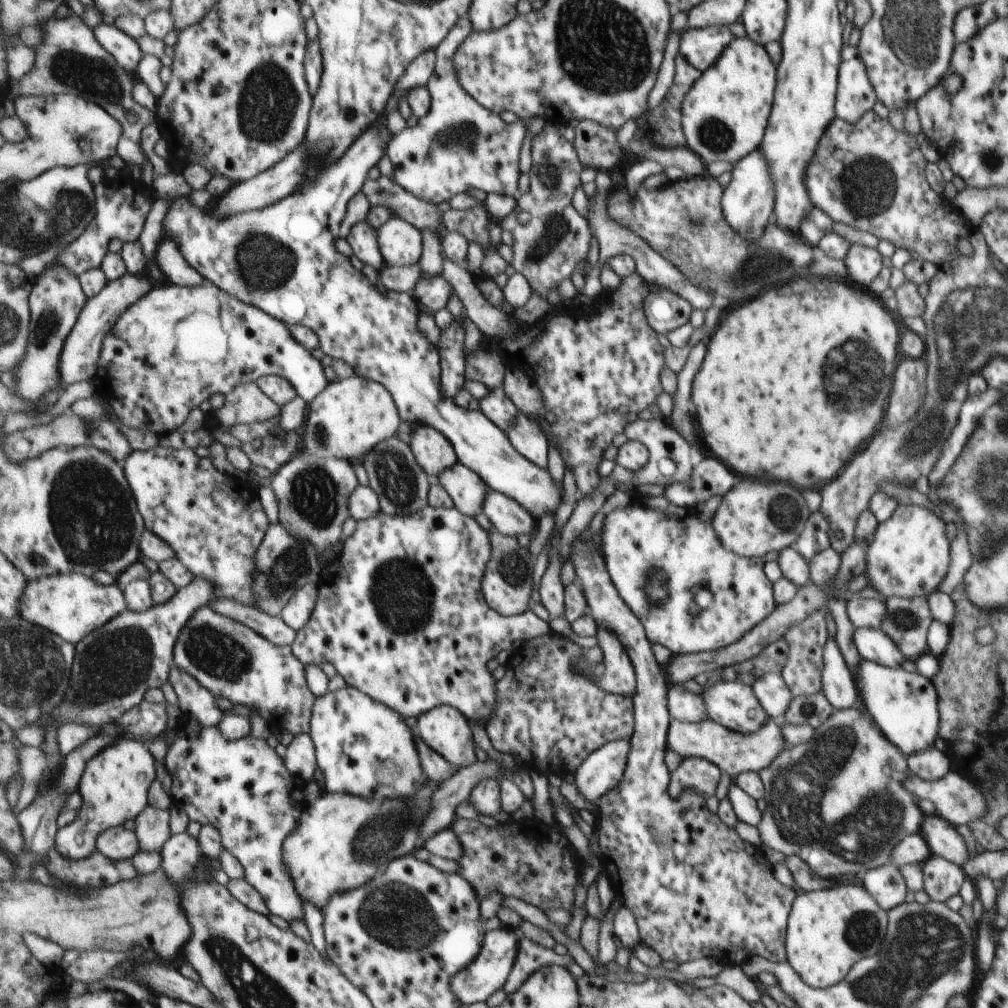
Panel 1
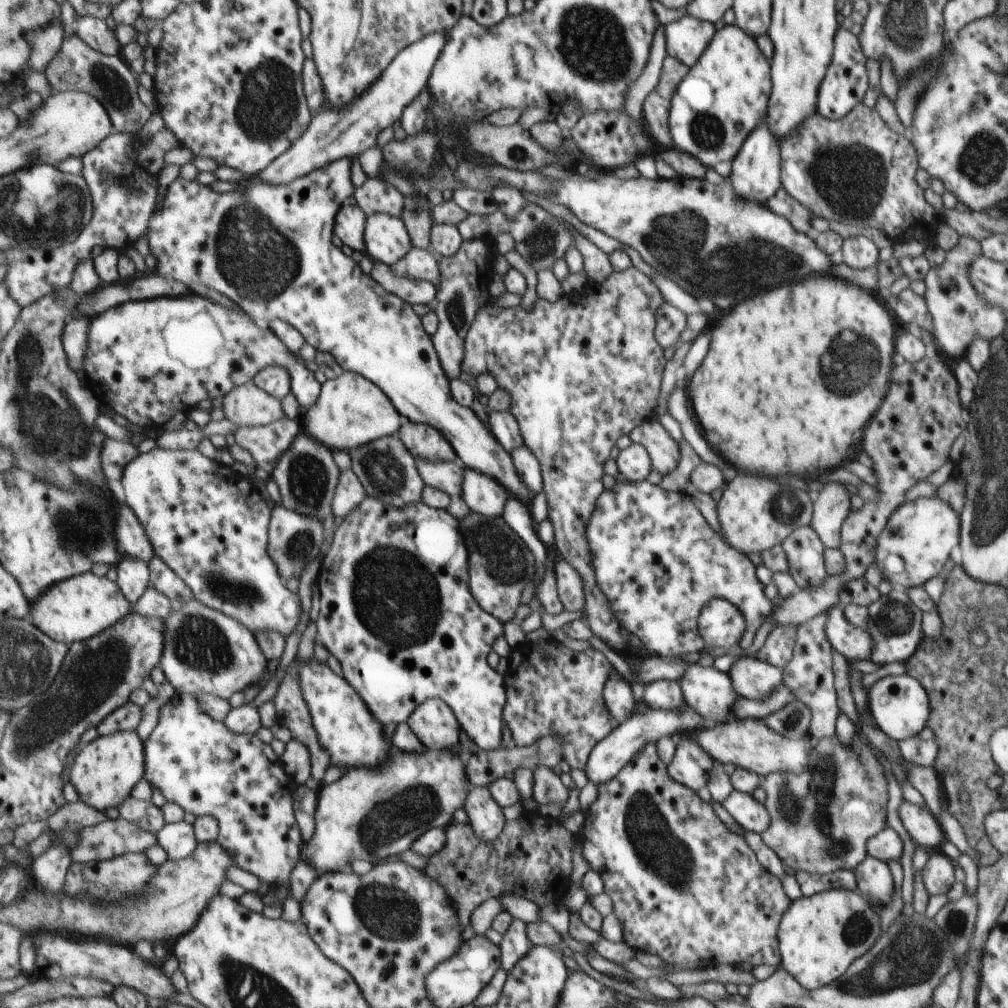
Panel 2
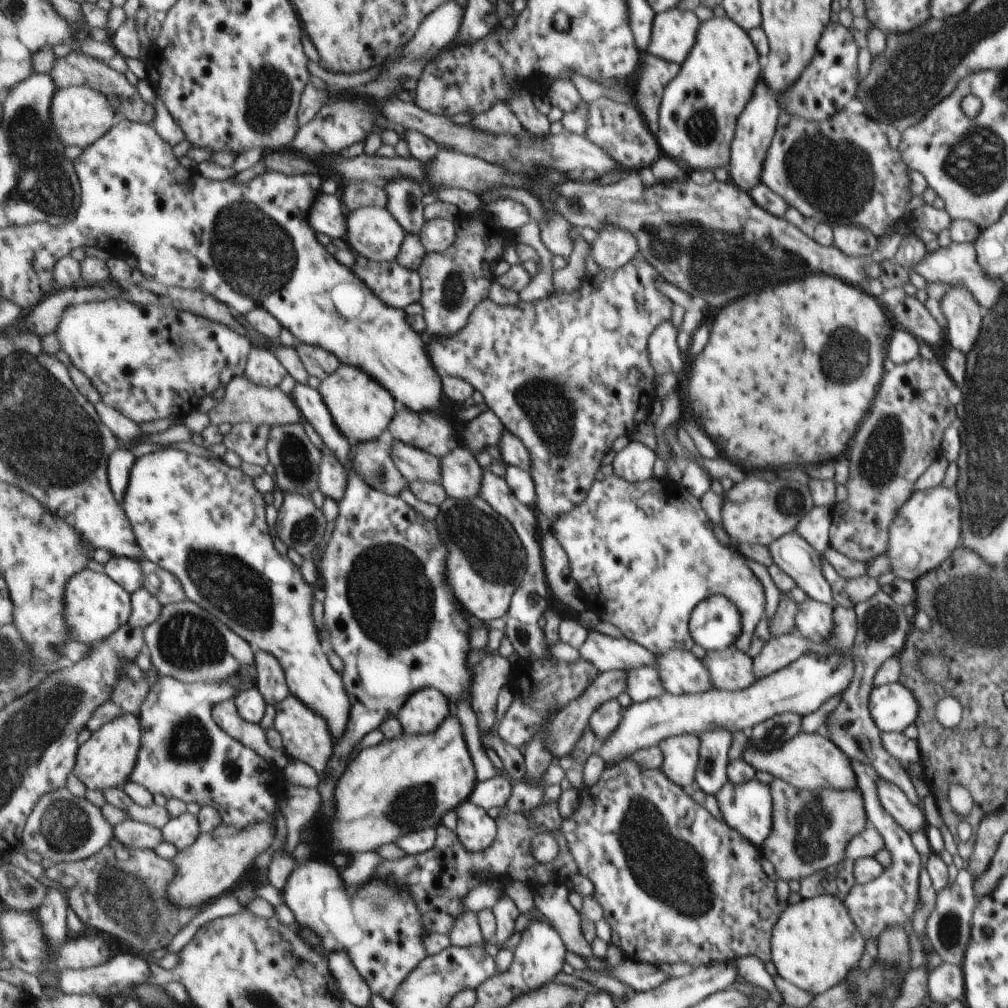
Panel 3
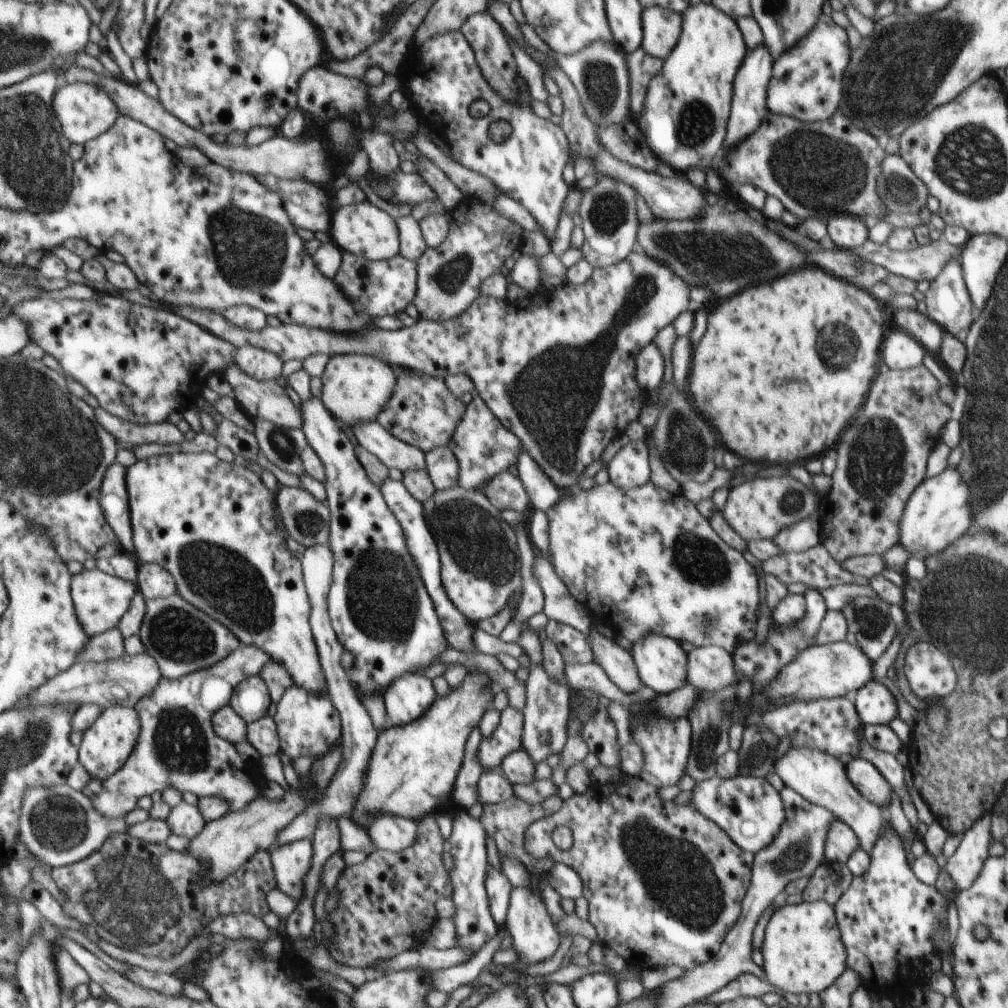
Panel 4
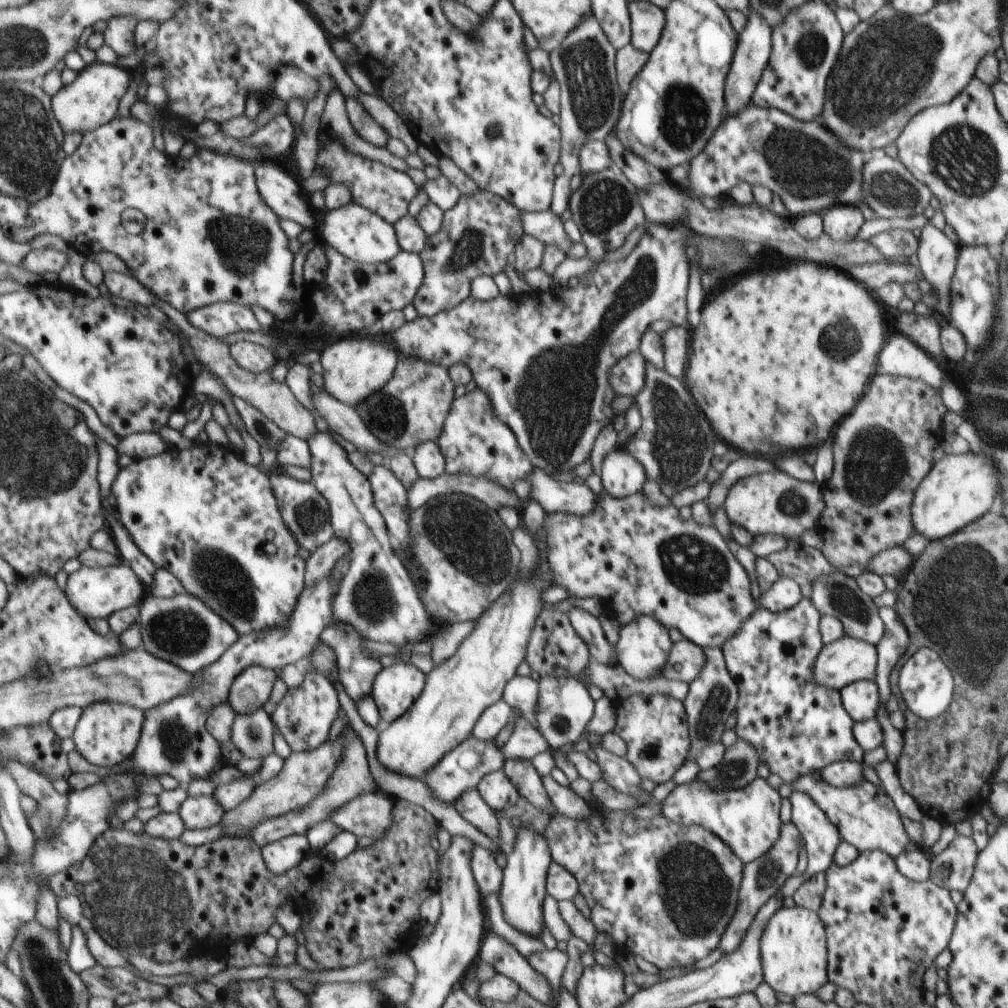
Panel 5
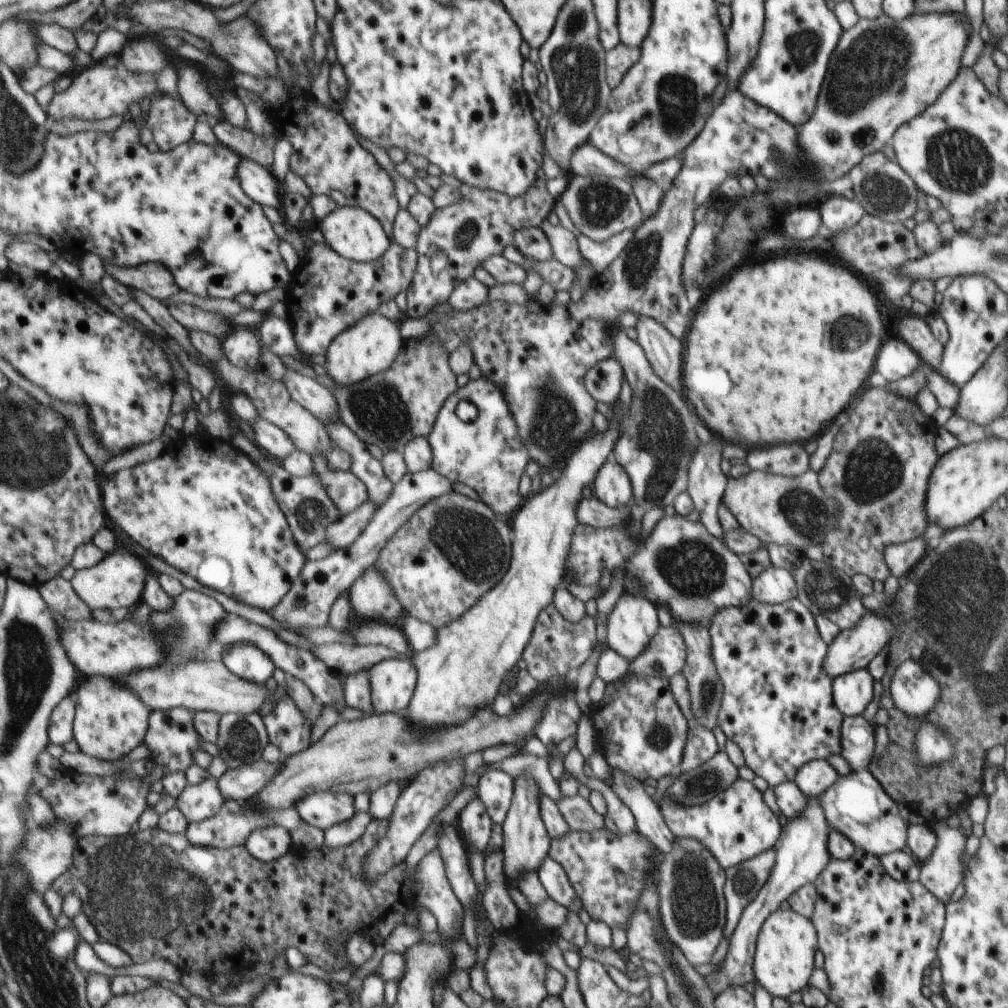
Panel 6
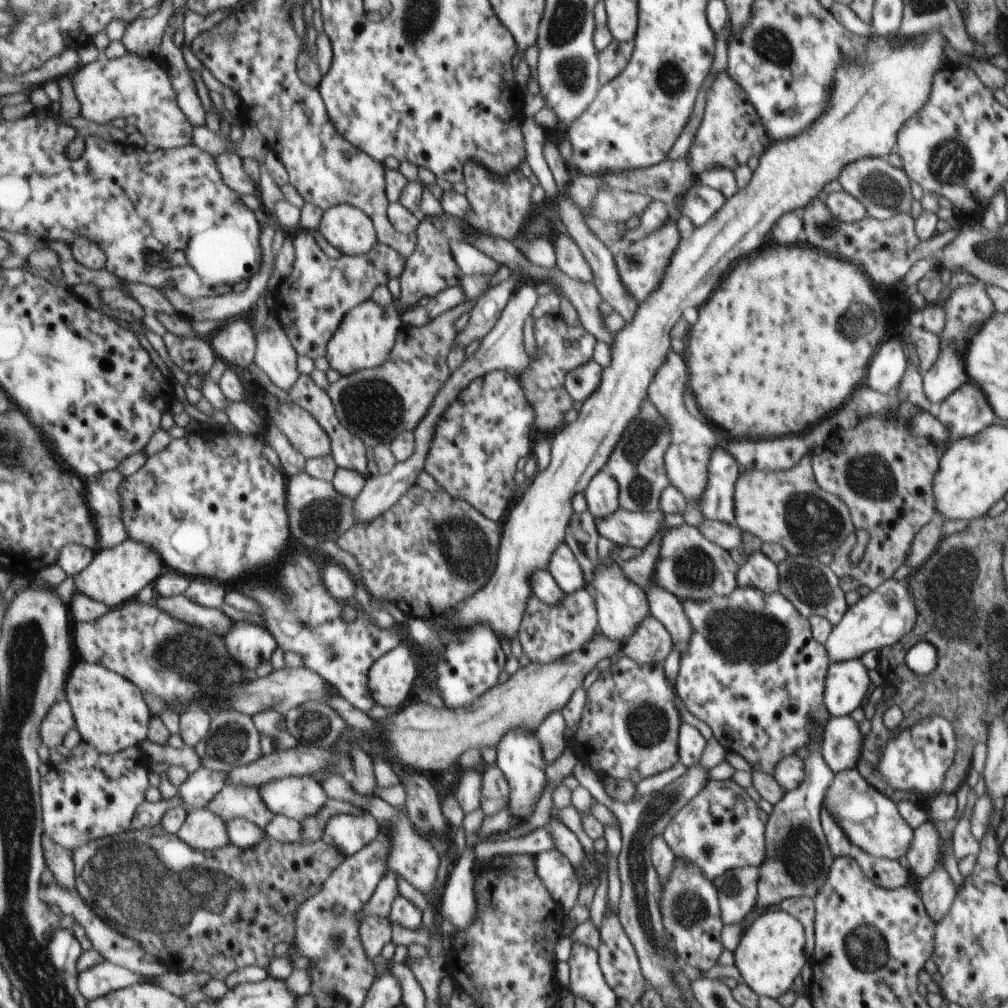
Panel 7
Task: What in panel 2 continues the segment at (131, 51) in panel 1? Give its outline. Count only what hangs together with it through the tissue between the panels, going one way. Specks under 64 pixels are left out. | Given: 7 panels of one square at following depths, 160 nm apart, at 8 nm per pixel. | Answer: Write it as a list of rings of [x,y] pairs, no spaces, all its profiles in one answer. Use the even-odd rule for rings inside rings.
[[[76,16],[75,22],[77,26],[74,34],[83,42],[87,42],[94,50],[105,55],[121,55],[121,44],[105,20],[91,16]]]

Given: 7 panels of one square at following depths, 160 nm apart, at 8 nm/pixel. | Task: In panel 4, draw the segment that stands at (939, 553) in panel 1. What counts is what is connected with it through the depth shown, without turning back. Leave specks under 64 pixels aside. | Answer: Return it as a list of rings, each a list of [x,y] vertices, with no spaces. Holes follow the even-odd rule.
[[[946,468],[937,477],[927,479],[915,498],[907,504],[907,514],[903,514],[903,542],[898,542],[910,557],[925,560],[937,555],[953,542],[958,541],[964,533],[974,529],[971,514],[971,490],[966,486],[957,468]]]

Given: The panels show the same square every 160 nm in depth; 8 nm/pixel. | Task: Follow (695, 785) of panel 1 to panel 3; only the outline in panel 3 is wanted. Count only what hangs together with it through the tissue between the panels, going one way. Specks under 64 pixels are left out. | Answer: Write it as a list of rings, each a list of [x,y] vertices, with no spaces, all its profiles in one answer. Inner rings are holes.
[[[679,734],[659,742],[657,748],[661,750],[661,765],[658,767],[662,774],[675,785],[683,789],[690,789],[697,773],[698,755],[701,740],[695,734]]]

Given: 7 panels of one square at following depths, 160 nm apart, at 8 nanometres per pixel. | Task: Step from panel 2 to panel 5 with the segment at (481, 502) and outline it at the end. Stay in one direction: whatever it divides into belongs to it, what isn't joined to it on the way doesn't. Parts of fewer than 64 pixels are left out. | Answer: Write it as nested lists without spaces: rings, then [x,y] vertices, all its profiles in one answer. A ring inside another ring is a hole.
[[[427,441],[412,451],[418,473],[423,478],[436,479],[447,474],[446,456],[438,441]]]

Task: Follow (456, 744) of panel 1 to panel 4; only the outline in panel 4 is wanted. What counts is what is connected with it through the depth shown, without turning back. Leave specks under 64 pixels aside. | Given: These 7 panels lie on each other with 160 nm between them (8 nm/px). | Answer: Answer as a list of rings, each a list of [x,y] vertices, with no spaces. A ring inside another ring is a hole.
[[[419,673],[401,676],[383,696],[391,726],[409,725],[421,719],[437,700],[433,680]]]

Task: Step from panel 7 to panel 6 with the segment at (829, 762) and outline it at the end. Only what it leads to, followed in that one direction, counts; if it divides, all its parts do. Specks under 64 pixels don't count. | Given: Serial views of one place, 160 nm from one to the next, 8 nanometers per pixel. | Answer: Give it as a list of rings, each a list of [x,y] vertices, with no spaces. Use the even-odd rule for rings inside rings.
[[[862,715],[845,717],[841,726],[840,755],[853,771],[865,770],[874,756],[874,728]]]

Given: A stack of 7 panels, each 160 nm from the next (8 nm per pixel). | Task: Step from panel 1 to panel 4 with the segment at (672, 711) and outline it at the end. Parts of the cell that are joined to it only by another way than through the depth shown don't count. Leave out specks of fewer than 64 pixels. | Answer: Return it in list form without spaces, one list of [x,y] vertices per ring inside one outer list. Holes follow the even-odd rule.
[[[593,629],[588,638],[594,651],[593,660],[607,672],[610,682],[620,692],[629,695],[641,688],[632,657],[620,648],[618,639],[609,640]]]

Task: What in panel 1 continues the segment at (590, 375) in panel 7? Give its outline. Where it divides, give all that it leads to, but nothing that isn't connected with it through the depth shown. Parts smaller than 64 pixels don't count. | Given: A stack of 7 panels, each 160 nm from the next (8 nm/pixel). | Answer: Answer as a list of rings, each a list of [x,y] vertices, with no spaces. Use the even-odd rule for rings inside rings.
[[[657,286],[649,288],[650,293],[643,301],[643,313],[655,334],[666,335],[688,323],[692,308],[686,299],[669,290],[659,290]]]

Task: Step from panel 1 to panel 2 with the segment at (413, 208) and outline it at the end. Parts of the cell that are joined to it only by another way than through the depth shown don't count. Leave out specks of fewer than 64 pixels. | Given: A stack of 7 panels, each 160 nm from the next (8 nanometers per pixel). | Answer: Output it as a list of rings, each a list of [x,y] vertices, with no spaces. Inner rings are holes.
[[[384,177],[368,178],[361,187],[356,188],[354,197],[368,216],[386,213],[401,217],[405,210],[404,195]]]

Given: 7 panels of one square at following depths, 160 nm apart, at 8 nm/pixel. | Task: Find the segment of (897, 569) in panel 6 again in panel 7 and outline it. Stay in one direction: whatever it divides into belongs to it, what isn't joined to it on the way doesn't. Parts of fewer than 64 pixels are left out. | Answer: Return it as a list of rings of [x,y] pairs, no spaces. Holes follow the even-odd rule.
[[[936,514],[936,518],[931,519],[929,525],[922,526],[918,530],[917,536],[914,538],[913,544],[911,544],[910,556],[904,562],[911,571],[920,567],[925,562],[925,559],[935,550],[937,543],[943,537],[941,532],[943,521],[943,518]]]

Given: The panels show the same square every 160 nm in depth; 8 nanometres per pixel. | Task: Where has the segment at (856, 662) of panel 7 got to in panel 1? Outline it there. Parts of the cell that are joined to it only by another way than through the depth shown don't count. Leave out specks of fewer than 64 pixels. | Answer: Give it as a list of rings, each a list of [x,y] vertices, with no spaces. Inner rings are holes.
[[[860,660],[855,670],[856,693],[870,720],[904,756],[932,748],[939,733],[938,694],[931,680],[906,672]]]

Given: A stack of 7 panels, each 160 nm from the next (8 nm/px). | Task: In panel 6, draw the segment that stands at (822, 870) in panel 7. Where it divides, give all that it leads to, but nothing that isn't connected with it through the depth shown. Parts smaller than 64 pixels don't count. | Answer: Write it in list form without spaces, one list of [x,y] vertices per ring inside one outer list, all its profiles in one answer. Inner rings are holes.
[[[808,798],[806,807],[792,821],[787,821],[785,828],[781,829],[783,832],[773,846],[776,856],[773,872],[767,877],[766,884],[758,890],[754,900],[746,906],[745,911],[741,914],[733,936],[728,938],[727,954],[718,963],[718,969],[703,977],[714,997],[731,987],[742,987],[743,984],[754,980],[755,945],[757,945],[759,929],[765,924],[766,918],[785,906],[791,893],[800,886],[815,882],[831,861],[827,848],[829,829],[822,813],[821,804],[819,804],[819,798]]]

